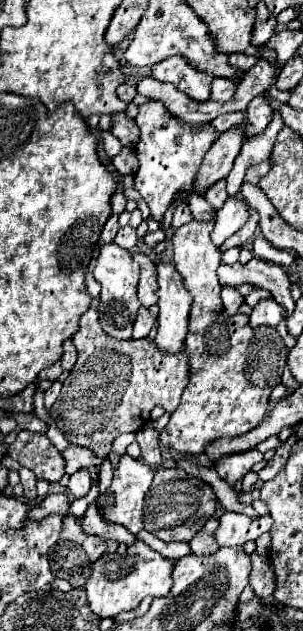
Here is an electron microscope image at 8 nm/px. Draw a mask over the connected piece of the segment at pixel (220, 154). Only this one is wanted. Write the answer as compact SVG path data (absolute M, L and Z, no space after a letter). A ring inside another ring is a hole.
M243 127L229 129L225 135L219 135L219 139L213 143L213 147L207 151L201 169L195 177L193 191L199 195L205 195L205 191L215 185L217 181L225 179L233 167L233 161L243 145Z

